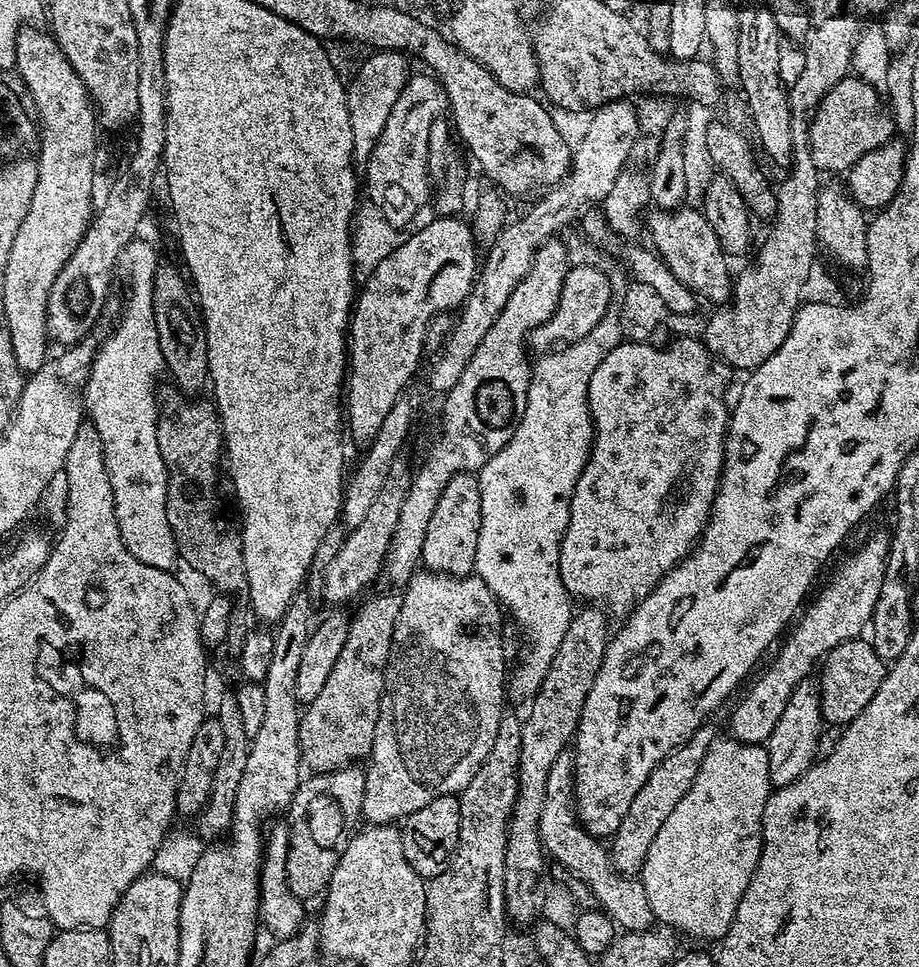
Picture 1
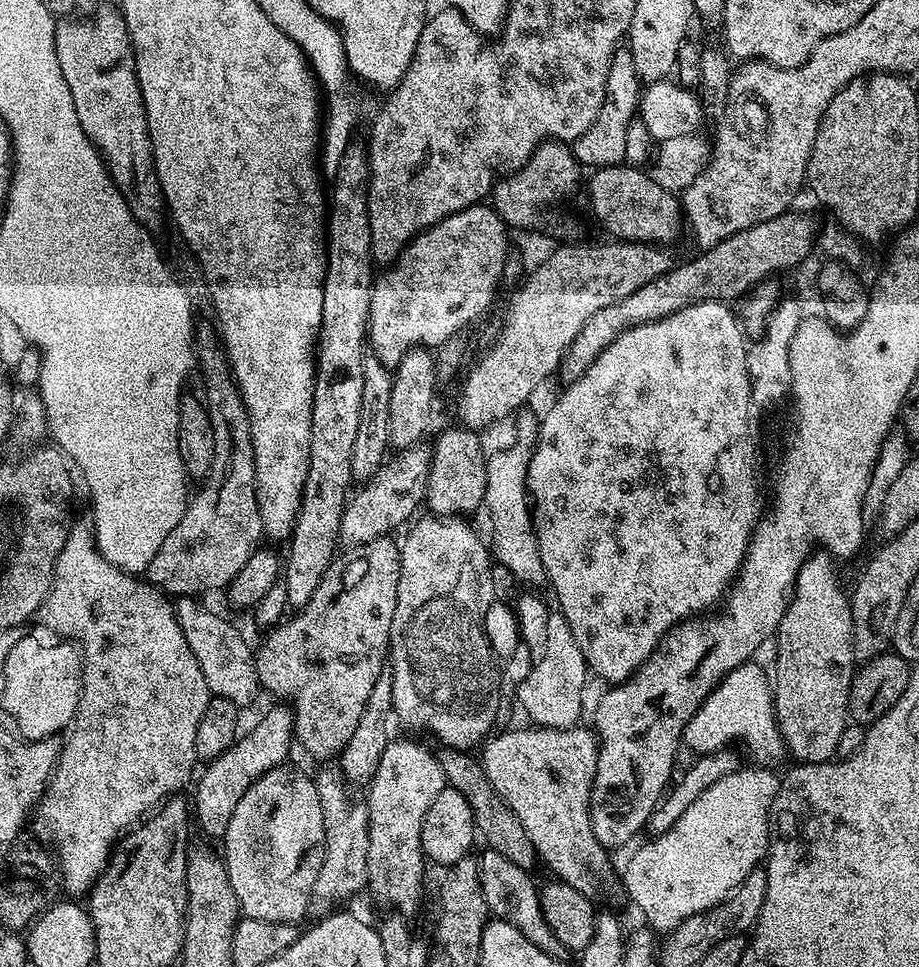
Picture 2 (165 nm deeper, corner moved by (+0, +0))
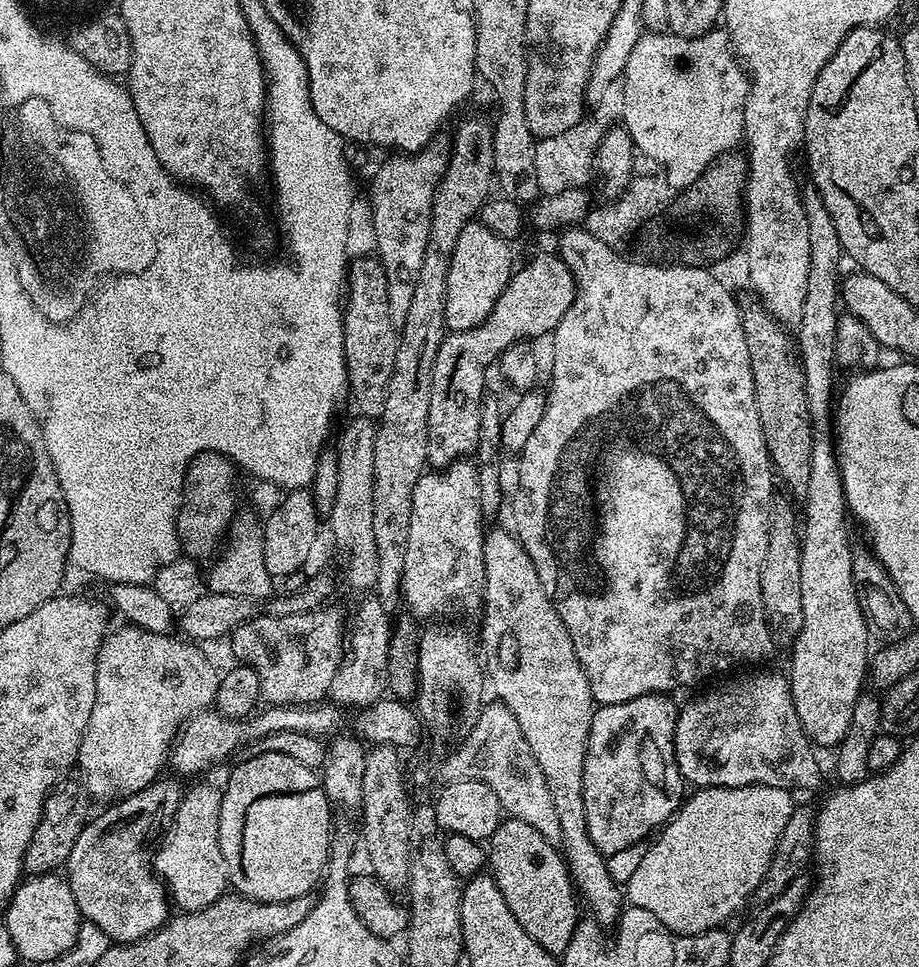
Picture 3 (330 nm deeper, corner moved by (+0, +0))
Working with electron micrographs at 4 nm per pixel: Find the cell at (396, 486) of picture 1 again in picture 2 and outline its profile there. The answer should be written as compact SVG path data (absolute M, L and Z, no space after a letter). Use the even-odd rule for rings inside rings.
M379 536L374 542L353 544L347 550L349 552L341 551L326 574L322 574L314 598L271 629L254 652L261 689L280 696L276 698L281 701L290 702L295 739L299 747L301 744L316 760L341 753L350 734L354 734L354 726L358 726L358 718L362 718L362 710L366 710L370 690L374 690L374 682L386 666L388 635L398 598L400 544L397 541Z

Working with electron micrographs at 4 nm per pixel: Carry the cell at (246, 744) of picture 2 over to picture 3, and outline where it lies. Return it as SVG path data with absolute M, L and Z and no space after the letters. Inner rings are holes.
M196 784L192 789L181 795L172 826L166 833L166 839L157 847L154 853L154 872L164 881L173 905L184 912L197 912L210 906L219 896L225 895L229 887L226 862L222 858L222 846L218 826L220 825L220 798L222 792L212 784Z

